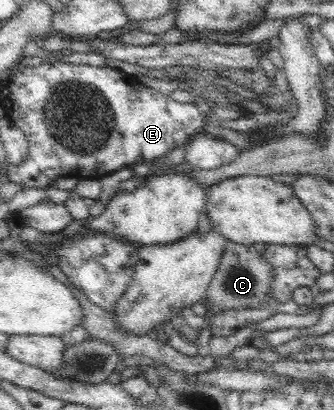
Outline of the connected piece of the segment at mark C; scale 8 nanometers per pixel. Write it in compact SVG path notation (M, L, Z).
M229 241L223 249L218 269L208 286L205 298L212 303L212 307L220 309L236 308L263 308L272 301L270 289L272 289L272 268L268 262L260 256L254 245L242 245Z

